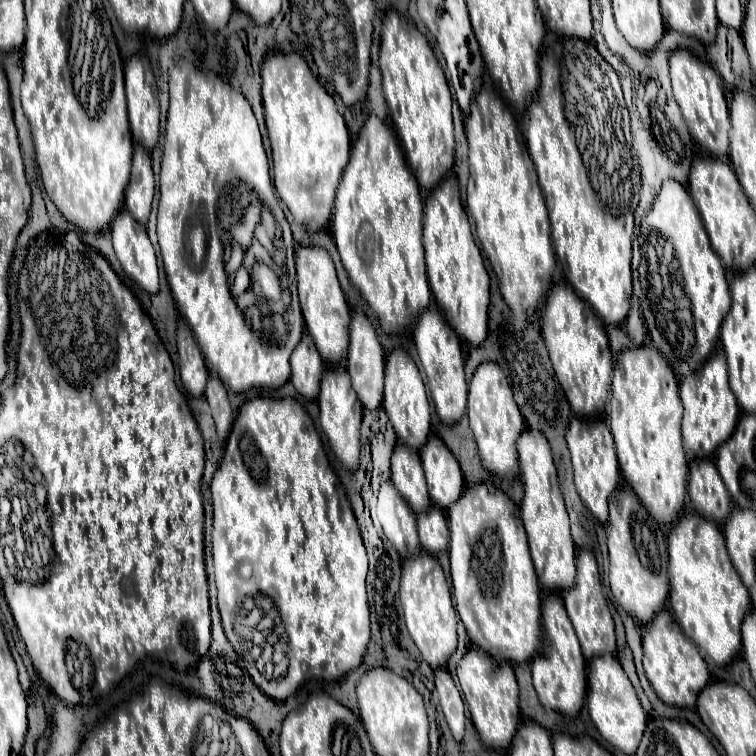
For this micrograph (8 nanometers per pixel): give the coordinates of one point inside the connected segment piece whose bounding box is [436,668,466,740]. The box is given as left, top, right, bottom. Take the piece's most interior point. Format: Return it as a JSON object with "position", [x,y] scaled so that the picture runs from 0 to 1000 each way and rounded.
{"position":[598,934]}

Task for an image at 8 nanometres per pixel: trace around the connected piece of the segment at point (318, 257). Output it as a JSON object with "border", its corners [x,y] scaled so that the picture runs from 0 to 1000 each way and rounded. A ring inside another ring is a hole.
{"border":[[[394,325],[392,331],[392,365],[394,365],[394,392],[402,415],[405,434],[431,481],[450,481],[460,460],[460,431],[463,407],[450,381],[442,347],[437,336],[423,325]]]}

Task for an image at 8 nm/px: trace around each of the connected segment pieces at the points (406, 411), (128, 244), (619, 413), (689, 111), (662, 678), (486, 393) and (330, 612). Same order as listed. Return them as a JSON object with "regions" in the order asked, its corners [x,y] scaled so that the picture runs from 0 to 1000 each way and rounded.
{"regions":[[[[519,463],[511,474],[511,505],[508,505],[508,532],[505,540],[511,542],[526,582],[545,593],[558,593],[566,574],[569,574],[569,534],[561,513],[561,503],[556,497],[553,484],[542,474],[537,463]]],[[[167,275],[148,291],[148,320],[164,360],[180,370],[196,389],[209,386],[209,344],[206,331],[193,310]]],[[[844,458],[839,463],[823,463],[815,474],[812,503],[810,503],[810,526],[804,537],[804,556],[815,587],[820,622],[833,640],[833,646],[844,653],[849,667],[865,683],[865,688],[886,693],[905,669],[907,659],[907,632],[910,632],[910,608],[902,587],[902,529],[897,524],[897,505],[865,458]]],[[[902,63],[886,74],[886,101],[889,101],[889,119],[892,130],[902,146],[902,153],[910,164],[915,183],[926,190],[926,196],[944,209],[958,209],[963,204],[963,172],[966,172],[966,153],[963,153],[963,132],[960,132],[960,114],[955,103],[923,74],[913,66]]],[[[884,807],[870,810],[862,817],[862,823],[854,828],[852,841],[849,841],[849,857],[852,857],[854,894],[862,910],[868,913],[868,918],[873,921],[873,926],[889,934],[918,937],[923,915],[939,899],[939,889],[923,857],[918,857],[918,852],[913,852],[913,847],[902,841],[902,831],[897,831],[897,823]]],[[[656,479],[635,481],[622,503],[619,513],[619,553],[627,579],[632,585],[632,598],[643,622],[659,630],[680,630],[685,627],[685,603],[683,603],[683,582],[690,574],[693,556],[680,532],[677,513],[664,487]]],[[[335,526],[325,532],[308,560],[296,606],[283,627],[278,648],[283,667],[280,735],[288,802],[299,841],[302,825],[310,825],[323,788],[333,788],[339,780],[365,796],[381,839],[380,893],[366,901],[354,899],[343,889],[336,873],[325,865],[325,857],[312,860],[325,873],[325,884],[339,907],[362,926],[378,926],[398,906],[415,897],[415,889],[417,897],[425,896],[425,901],[438,903],[476,881],[489,847],[487,788],[481,770],[487,762],[487,735],[463,664],[434,611],[418,563],[399,534],[389,526]]]]}

